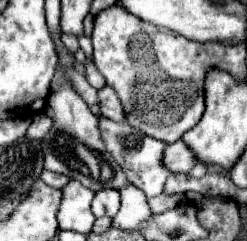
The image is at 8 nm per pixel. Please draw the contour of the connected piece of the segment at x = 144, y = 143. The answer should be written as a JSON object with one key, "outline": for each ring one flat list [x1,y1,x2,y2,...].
{"outline":[[100,116,98,120,100,120,100,136,104,140,104,146,108,148,108,152,112,152,112,158,124,168,124,174,128,176,128,182,134,184,136,188,140,188,146,194,146,198,162,194,164,182,170,176,170,172,164,170,162,164,160,164,164,144,160,140,150,138,144,132,132,128,130,124,116,124,114,120,108,120,104,116]]}

